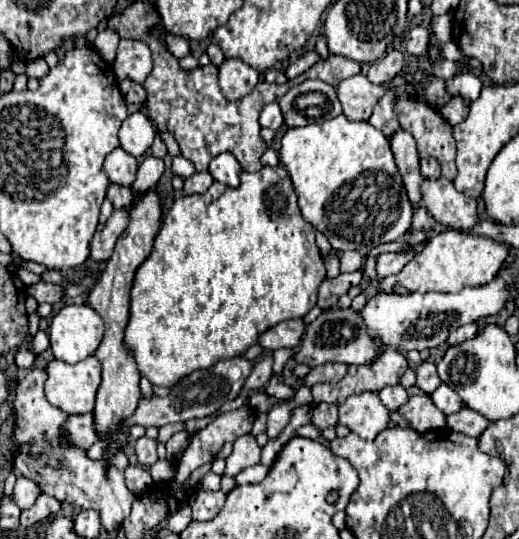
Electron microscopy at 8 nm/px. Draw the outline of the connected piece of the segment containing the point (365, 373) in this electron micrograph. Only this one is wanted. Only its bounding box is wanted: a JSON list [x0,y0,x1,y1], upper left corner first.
[311,349,409,405]

